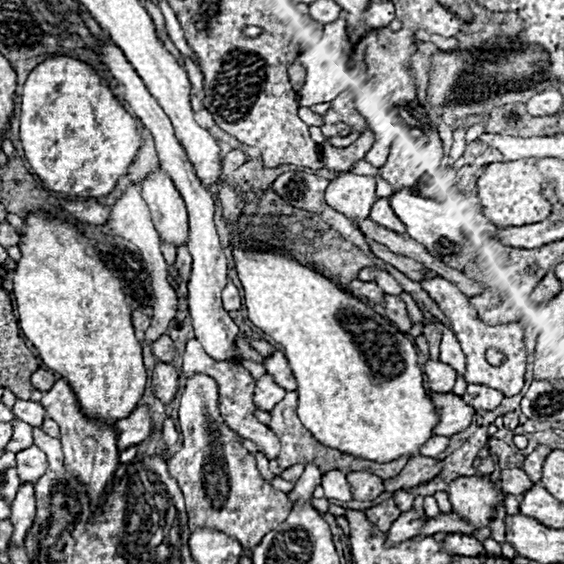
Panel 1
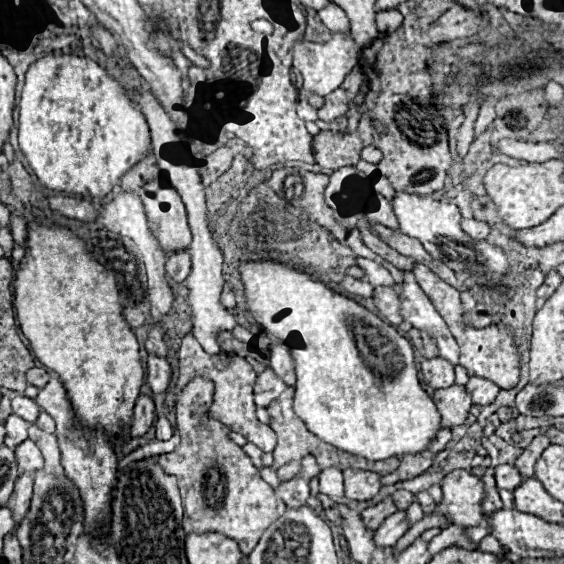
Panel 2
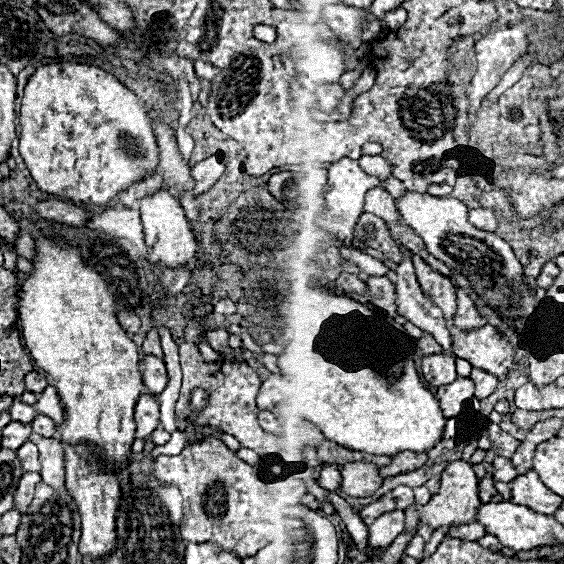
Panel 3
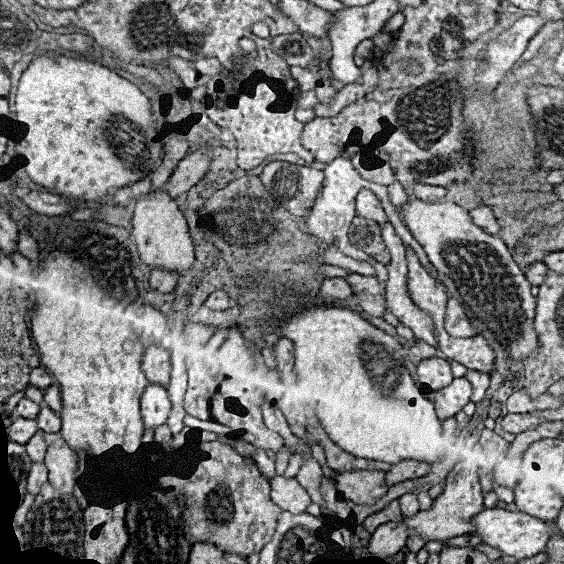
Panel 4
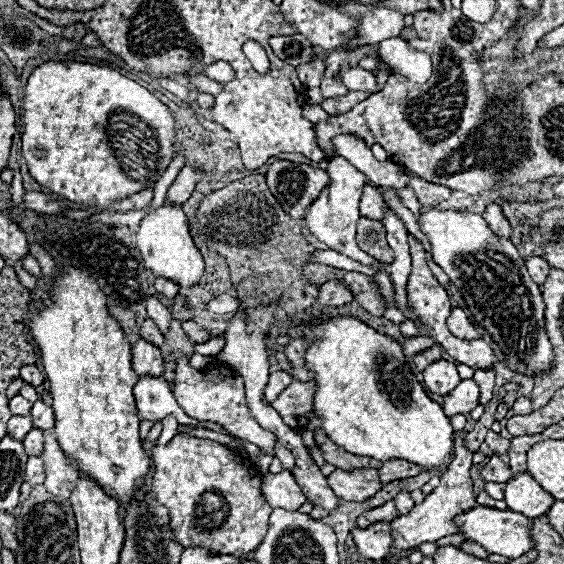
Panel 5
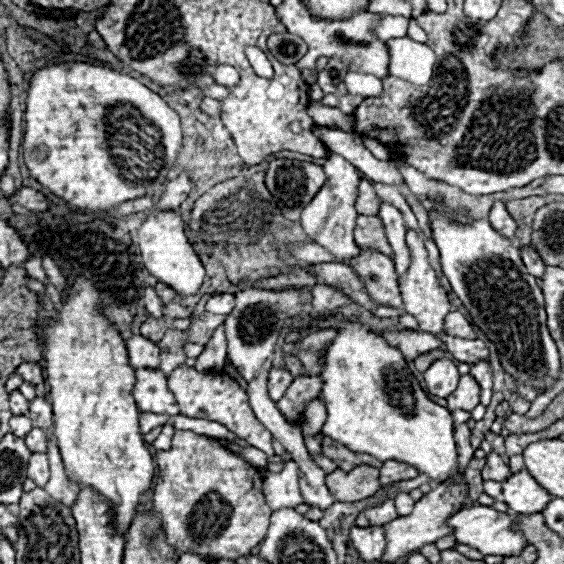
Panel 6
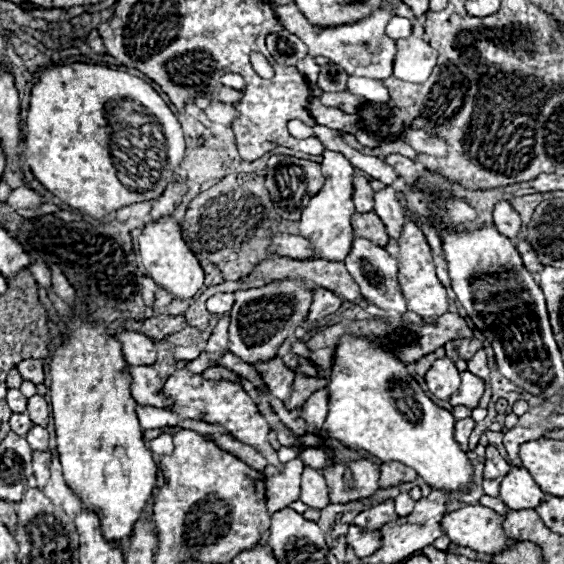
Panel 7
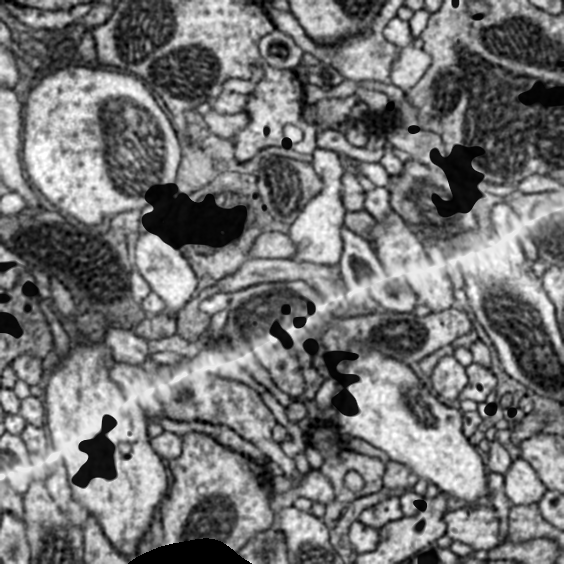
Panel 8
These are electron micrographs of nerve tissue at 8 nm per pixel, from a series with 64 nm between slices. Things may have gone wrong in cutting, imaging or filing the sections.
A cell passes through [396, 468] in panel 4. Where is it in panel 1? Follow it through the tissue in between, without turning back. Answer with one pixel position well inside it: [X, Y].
[420, 469]

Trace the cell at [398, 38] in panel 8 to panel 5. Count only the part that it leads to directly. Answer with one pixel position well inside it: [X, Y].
[383, 23]

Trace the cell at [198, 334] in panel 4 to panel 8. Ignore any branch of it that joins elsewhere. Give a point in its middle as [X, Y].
[153, 329]

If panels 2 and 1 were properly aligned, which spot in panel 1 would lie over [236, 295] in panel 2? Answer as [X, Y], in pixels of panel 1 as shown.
[239, 299]

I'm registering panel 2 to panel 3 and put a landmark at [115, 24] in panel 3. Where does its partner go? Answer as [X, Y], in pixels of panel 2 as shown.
[115, 18]

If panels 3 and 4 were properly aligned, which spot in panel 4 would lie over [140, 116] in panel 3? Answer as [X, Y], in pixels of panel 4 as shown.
[134, 108]

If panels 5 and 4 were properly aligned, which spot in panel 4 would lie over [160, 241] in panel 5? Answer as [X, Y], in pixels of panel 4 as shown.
[154, 239]

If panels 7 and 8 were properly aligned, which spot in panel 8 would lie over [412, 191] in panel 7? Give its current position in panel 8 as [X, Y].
[406, 194]

